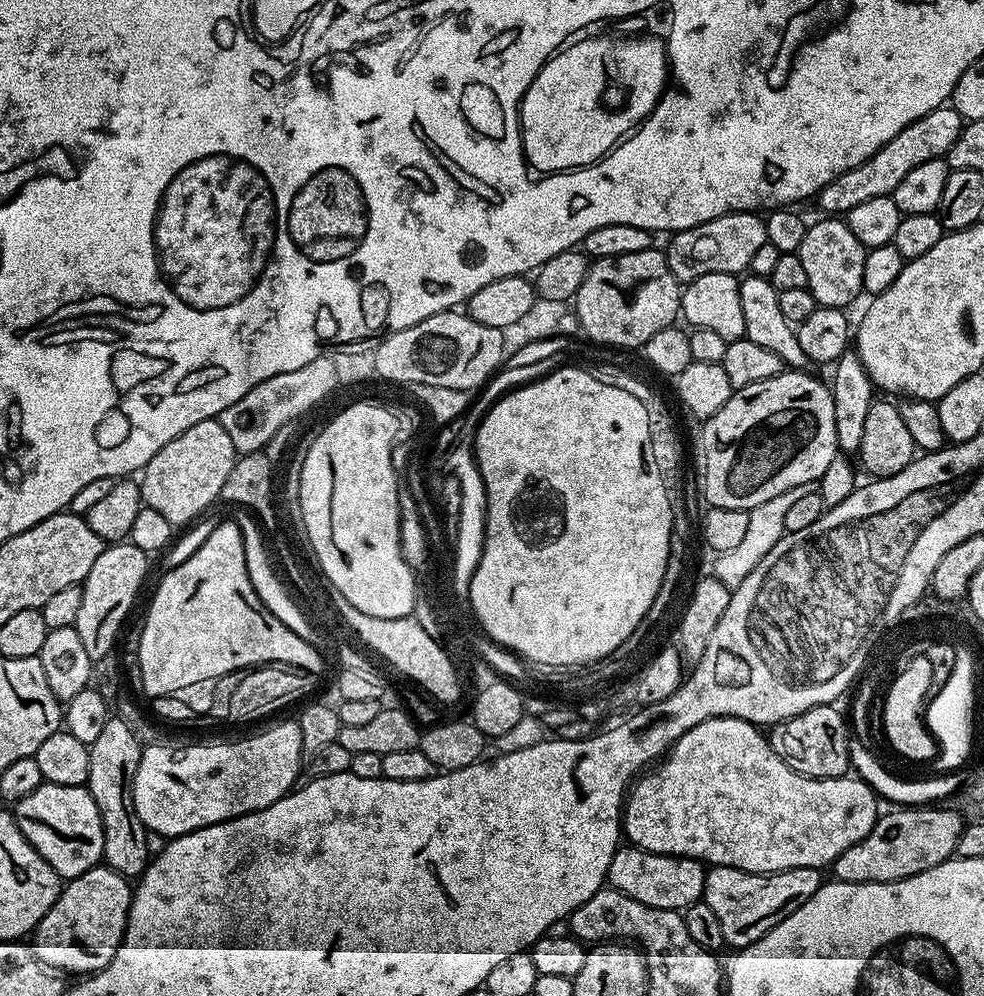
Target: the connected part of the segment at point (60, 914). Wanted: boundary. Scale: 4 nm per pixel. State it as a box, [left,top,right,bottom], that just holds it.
[34,866,133,974]

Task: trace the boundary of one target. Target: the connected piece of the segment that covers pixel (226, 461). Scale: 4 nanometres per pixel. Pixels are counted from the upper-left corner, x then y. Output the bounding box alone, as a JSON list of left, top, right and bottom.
[138,419,237,526]

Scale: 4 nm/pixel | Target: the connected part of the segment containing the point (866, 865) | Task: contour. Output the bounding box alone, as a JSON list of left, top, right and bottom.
[834,806,966,884]

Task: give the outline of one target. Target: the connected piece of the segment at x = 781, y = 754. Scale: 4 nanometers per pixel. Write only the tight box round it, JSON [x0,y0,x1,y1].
[770,704,850,780]

